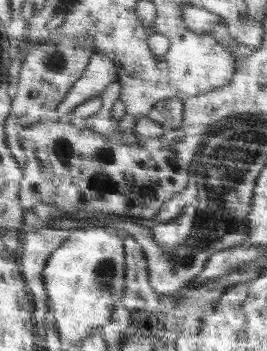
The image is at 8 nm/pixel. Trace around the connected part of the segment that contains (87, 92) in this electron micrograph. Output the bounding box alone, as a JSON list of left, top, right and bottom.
[57,52,118,123]

